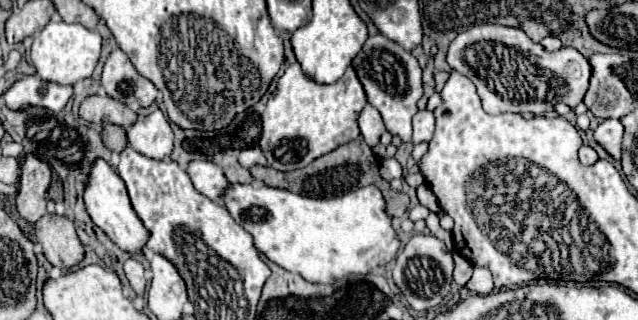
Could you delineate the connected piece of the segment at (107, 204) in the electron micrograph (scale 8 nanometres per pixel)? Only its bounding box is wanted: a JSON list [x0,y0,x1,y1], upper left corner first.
[84,159,146,253]

